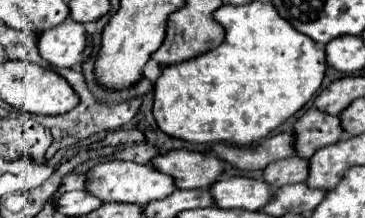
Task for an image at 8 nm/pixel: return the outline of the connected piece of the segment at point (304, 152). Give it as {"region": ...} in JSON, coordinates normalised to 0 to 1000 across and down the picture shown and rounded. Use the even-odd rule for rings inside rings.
{"region":[[[844,505],[805,569],[811,706],[827,725],[855,725],[855,706],[888,670],[904,670],[942,633],[942,587],[932,587],[932,541],[893,523],[882,505]]]}

